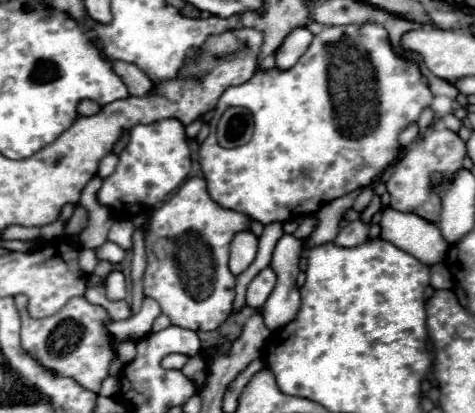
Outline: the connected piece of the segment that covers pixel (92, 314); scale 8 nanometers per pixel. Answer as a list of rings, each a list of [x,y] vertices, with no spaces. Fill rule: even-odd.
[[[16,297],[18,311],[22,315],[22,347],[30,351],[46,369],[76,379],[90,391],[100,391],[100,383],[108,377],[108,365],[114,359],[114,337],[108,335],[108,323],[112,321],[108,311],[90,303],[86,297],[70,299],[58,313],[42,319],[28,315],[28,297]]]

